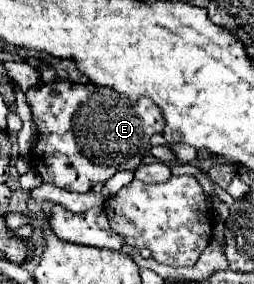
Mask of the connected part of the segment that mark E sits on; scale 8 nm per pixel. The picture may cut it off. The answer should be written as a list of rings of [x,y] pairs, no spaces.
[[[57,79],[41,87],[31,87],[25,93],[25,97],[39,129],[37,145],[31,151],[35,169],[39,171],[43,183],[53,183],[65,191],[87,193],[95,183],[107,181],[117,171],[123,169],[135,171],[141,165],[143,157],[151,151],[149,139],[155,133],[161,133],[165,127],[159,107],[155,105],[141,107],[141,101],[131,103],[125,95],[115,95],[115,91],[111,91],[109,87],[95,87],[93,83],[83,85],[67,79]]]

